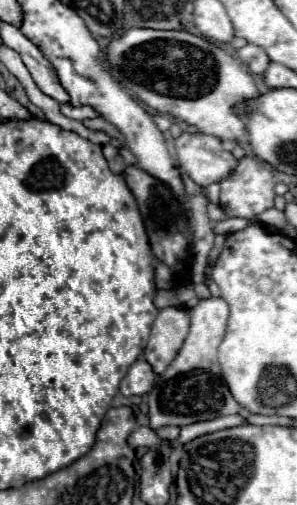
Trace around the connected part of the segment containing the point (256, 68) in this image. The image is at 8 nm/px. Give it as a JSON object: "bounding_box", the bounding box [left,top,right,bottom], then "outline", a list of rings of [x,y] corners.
{"bounding_box":[238,45,270,75],"outline":[[[246,45],[246,47],[238,49],[238,57],[256,75],[262,75],[270,65],[270,59],[268,59],[266,51],[258,45]]]}

